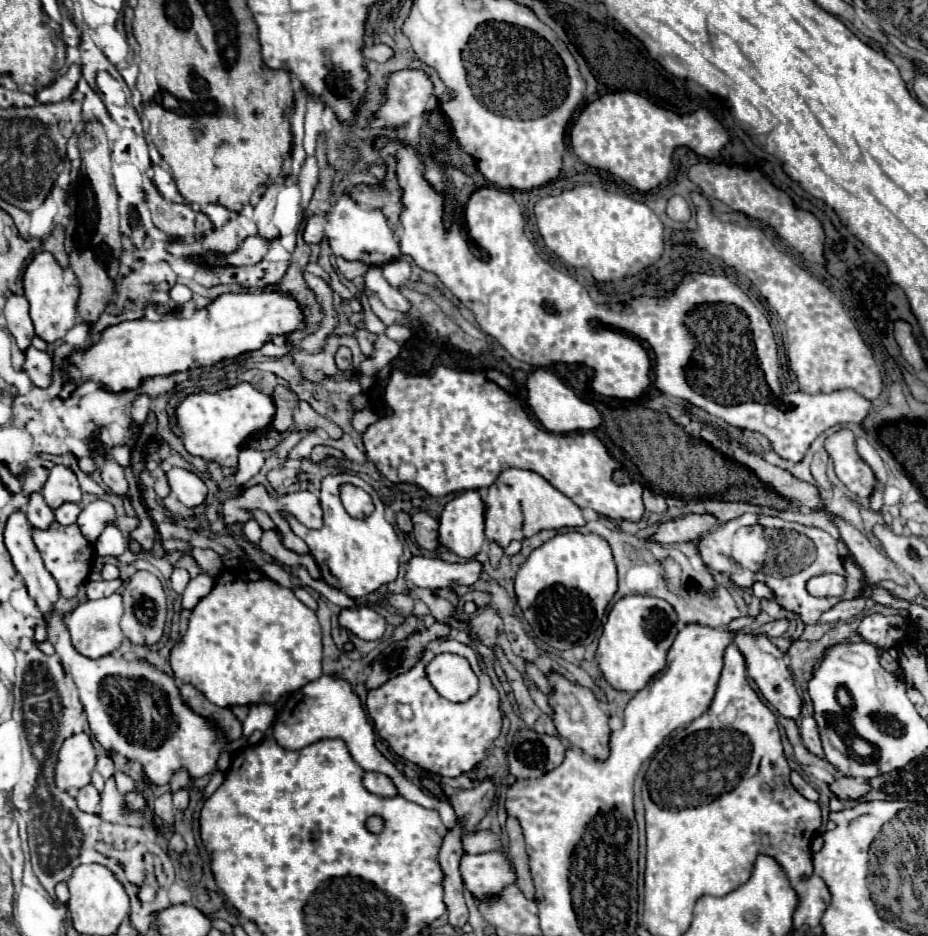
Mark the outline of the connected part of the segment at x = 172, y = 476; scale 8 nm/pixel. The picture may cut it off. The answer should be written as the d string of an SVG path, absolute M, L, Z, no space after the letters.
M171 468L167 472L167 480L169 480L171 490L179 498L179 502L183 502L185 506L203 504L205 494L207 494L207 486L203 484L203 480L197 474L193 474L185 468Z

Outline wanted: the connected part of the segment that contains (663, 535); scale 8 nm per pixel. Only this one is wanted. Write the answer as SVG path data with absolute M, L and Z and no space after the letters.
M689 514L679 520L671 520L665 524L659 524L657 532L649 538L651 542L661 544L679 544L679 542L693 542L705 532L709 532L715 526L715 518L709 514Z

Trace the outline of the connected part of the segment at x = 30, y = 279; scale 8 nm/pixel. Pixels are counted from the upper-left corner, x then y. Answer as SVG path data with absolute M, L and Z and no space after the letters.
M39 252L33 256L33 260L27 264L23 274L23 288L25 298L31 306L31 320L35 326L35 334L45 342L61 340L69 328L77 324L77 298L79 298L79 286L77 282L65 284L65 270L55 260L51 252Z

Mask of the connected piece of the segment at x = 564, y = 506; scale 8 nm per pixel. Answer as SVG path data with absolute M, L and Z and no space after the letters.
M507 468L499 478L483 490L483 500L487 504L485 512L485 536L495 540L505 548L511 540L525 540L545 528L575 528L583 526L585 518L581 508L575 506L567 496L563 496L555 486L551 486L543 476L531 470Z

